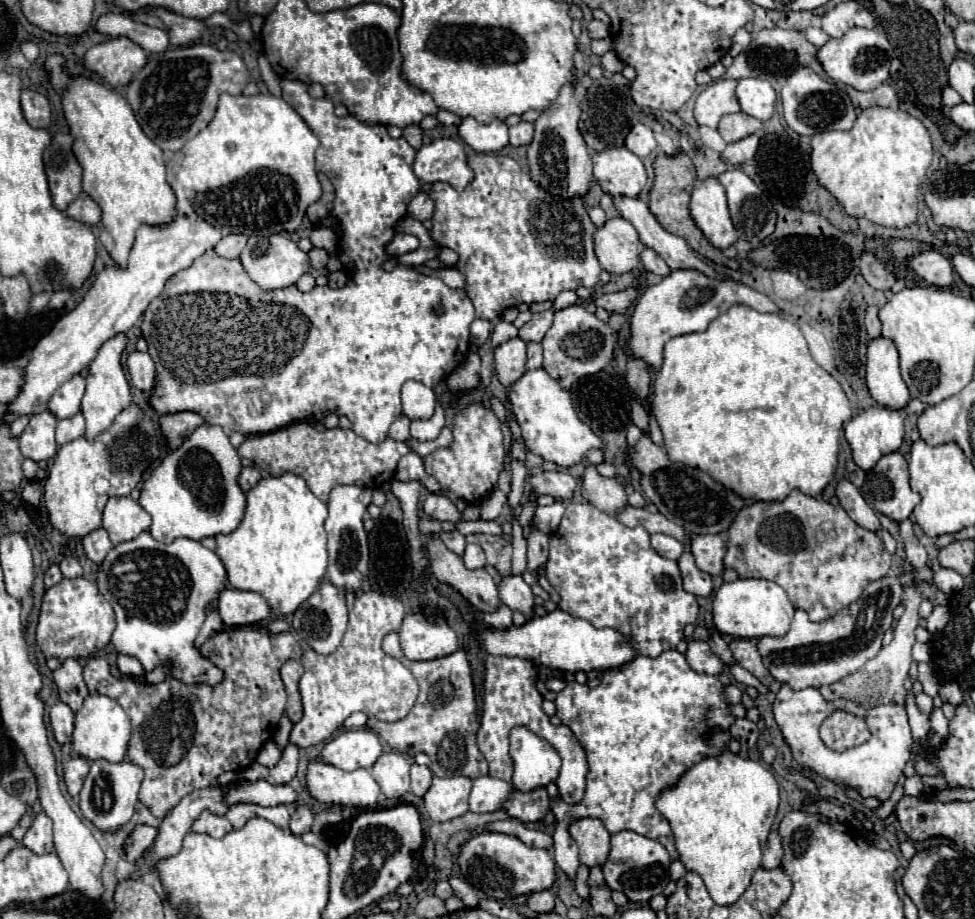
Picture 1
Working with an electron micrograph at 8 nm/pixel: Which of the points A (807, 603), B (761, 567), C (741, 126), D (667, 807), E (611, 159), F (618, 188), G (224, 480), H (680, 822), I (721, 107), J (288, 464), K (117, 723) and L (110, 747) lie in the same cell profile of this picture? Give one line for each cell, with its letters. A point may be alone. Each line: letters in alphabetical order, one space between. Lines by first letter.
A B
C
D H
E F
G
I
J
K L

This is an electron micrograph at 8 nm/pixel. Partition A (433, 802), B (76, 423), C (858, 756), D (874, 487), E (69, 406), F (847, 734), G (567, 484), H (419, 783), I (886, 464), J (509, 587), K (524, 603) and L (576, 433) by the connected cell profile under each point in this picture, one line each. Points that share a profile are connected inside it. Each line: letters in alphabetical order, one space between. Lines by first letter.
A
B
C
D I
E
F
G
H
J K
L

